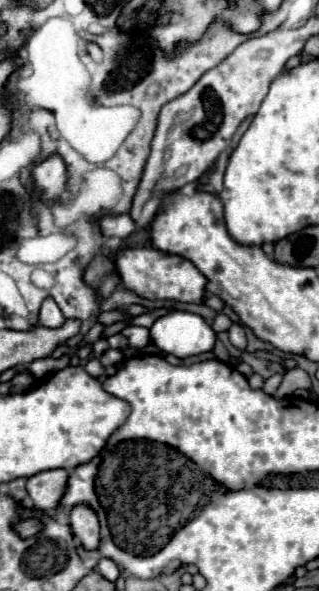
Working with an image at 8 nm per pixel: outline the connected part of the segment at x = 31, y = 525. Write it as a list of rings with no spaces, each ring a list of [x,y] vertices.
[[[25,519],[25,521],[21,521],[21,523],[17,525],[17,531],[19,531],[21,537],[31,537],[31,535],[35,535],[39,529],[41,529],[41,525],[39,525],[39,521],[35,521],[35,519]]]

